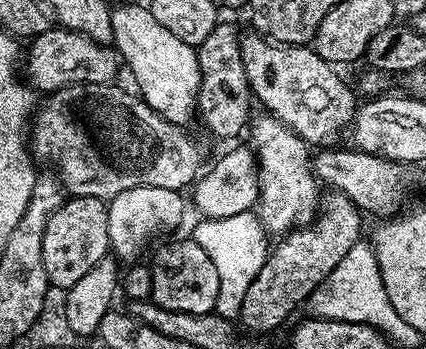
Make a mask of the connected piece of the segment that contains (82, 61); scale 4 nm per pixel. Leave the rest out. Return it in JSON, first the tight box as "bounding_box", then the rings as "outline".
{"bounding_box":[27,26,121,93],"outline":[[[52,26],[45,33],[30,40],[27,51],[27,79],[42,93],[59,91],[62,87],[78,87],[84,83],[110,84],[115,70],[121,67],[116,52],[94,43],[87,35]]]}

